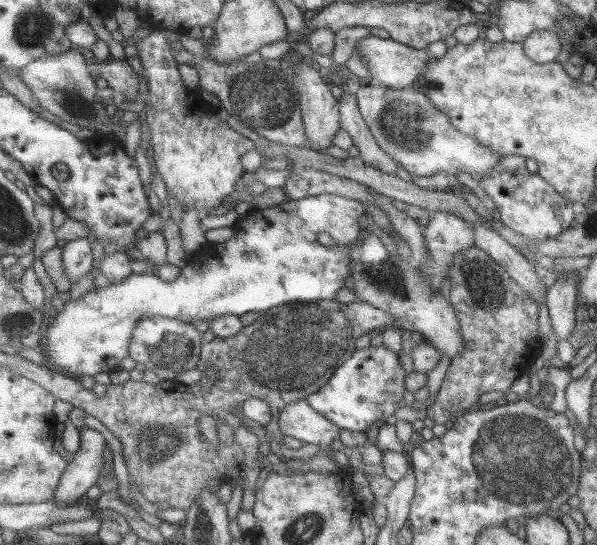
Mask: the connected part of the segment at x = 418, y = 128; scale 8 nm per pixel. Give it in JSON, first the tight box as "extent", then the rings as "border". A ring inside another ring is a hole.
{"extent":[353,82,500,181],"border":[[[370,82],[353,89],[359,113],[376,144],[411,176],[430,177],[444,173],[456,178],[464,172],[478,181],[500,160],[494,151],[488,152],[488,148],[482,148],[477,140],[452,127],[449,116],[438,111],[424,93],[414,88],[393,89]]]}

